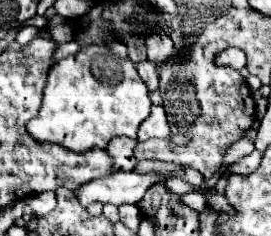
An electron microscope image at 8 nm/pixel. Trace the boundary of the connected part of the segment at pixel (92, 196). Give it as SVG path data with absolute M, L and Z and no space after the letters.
M116 172L110 178L100 178L98 182L88 182L78 190L76 198L86 208L92 202L110 204L138 204L146 190L158 182L166 182L162 174L138 174L138 172Z

